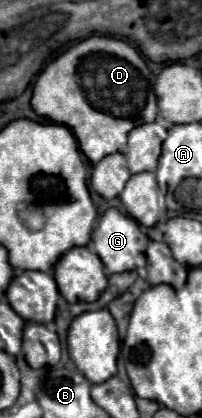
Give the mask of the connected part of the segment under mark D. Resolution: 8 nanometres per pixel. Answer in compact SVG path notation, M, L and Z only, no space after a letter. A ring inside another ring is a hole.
M92 35L44 67L34 83L30 103L38 115L70 127L82 153L96 163L110 153L126 153L126 135L136 125L156 119L152 81L150 69L132 45L122 39Z

